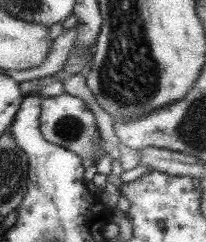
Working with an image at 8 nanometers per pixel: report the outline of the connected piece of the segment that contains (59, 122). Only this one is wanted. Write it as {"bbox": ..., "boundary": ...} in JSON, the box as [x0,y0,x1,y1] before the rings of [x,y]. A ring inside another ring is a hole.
{"bbox":[39,92,104,160],"boundary":[[[67,92],[56,97],[41,98],[39,131],[42,138],[48,143],[75,153],[81,160],[95,159],[95,157],[97,160],[101,155],[99,147],[103,145],[104,141],[101,140],[97,131],[94,116],[82,100]]]}

